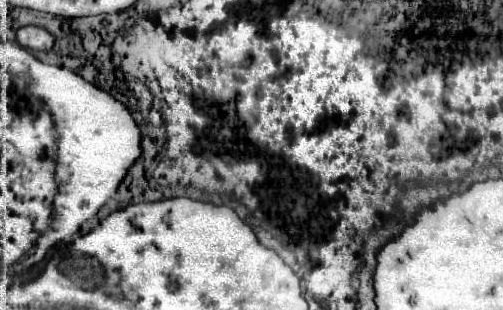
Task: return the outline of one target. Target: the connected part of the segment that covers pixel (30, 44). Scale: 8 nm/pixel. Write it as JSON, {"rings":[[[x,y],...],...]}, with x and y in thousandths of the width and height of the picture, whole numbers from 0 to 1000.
{"rings":[[[44,84],[32,97],[32,135],[56,161],[99,161],[107,116],[76,84]]]}

